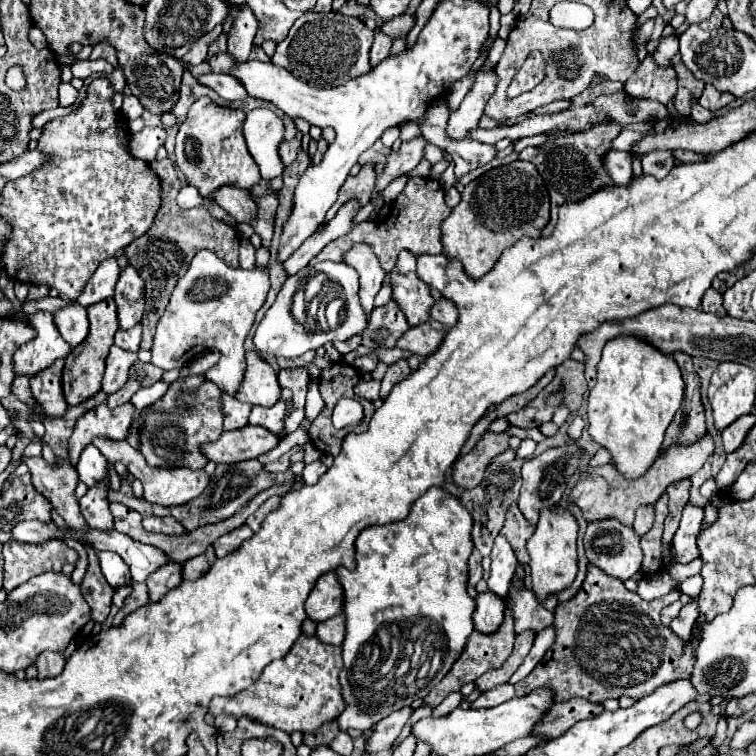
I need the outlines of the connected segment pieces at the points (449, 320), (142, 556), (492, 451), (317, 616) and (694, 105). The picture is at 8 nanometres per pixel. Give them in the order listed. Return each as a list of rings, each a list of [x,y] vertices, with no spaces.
[[[439,298],[431,310],[429,310],[429,316],[433,320],[439,320],[445,328],[451,328],[455,322],[457,322],[457,308],[455,304],[451,304],[447,298]]]
[[[89,530],[87,542],[97,550],[113,550],[117,552],[131,568],[131,576],[137,582],[145,582],[155,570],[169,564],[171,558],[157,546],[143,544],[135,538],[129,538],[127,534],[121,534],[117,530],[101,532],[101,530]]]
[[[509,426],[507,430],[495,434],[495,432],[485,432],[483,438],[477,442],[477,446],[461,456],[455,466],[453,466],[453,482],[457,482],[461,488],[473,488],[481,482],[485,468],[493,462],[495,456],[503,454],[509,448],[509,438],[519,436],[519,438],[533,438],[533,430],[521,430],[515,426]]]
[[[327,572],[319,578],[315,588],[311,590],[307,598],[307,616],[315,622],[323,622],[327,618],[333,618],[343,612],[345,600],[343,600],[343,586],[339,584],[335,572]]]
[[[693,96],[691,98],[691,120],[695,120],[695,122],[709,122],[711,118],[715,118],[715,114],[711,110],[705,110],[699,104],[699,96]]]

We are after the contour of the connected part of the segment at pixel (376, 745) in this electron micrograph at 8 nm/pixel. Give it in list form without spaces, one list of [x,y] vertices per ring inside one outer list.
[[[403,706],[403,708],[395,710],[393,714],[389,714],[389,718],[383,718],[375,726],[375,732],[369,740],[367,752],[379,752],[379,750],[389,748],[395,742],[395,738],[399,736],[405,722],[411,718],[411,714],[413,714],[413,706]]]

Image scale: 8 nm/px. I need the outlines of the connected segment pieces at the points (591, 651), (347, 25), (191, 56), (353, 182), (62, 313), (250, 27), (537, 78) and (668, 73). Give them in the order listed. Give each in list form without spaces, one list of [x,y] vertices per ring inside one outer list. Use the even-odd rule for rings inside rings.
[[[587,566],[587,578],[575,598],[559,602],[555,610],[557,640],[543,656],[543,662],[521,680],[517,696],[527,696],[537,688],[549,688],[555,702],[585,698],[593,704],[603,704],[609,698],[631,696],[643,698],[657,686],[691,678],[695,668],[693,642],[681,640],[671,628],[661,624],[661,610],[679,600],[673,590],[655,600],[643,600],[637,592],[625,588],[617,578],[609,578],[597,566]]]
[[[305,12],[295,20],[289,36],[277,44],[271,62],[291,70],[297,78],[303,78],[303,82],[311,86],[337,86],[371,70],[369,50],[373,38],[375,28],[367,28],[361,20],[345,20],[345,16],[339,12]]]
[[[219,24],[219,26],[215,26],[215,30],[207,32],[203,38],[199,38],[199,40],[191,46],[191,50],[183,56],[183,62],[187,62],[187,64],[201,64],[201,62],[207,58],[207,52],[209,52],[211,42],[213,42],[221,32],[223,32],[223,26]]]
[[[367,162],[357,176],[349,176],[347,182],[341,186],[339,198],[337,198],[337,202],[331,206],[331,210],[327,212],[327,218],[325,218],[325,220],[333,218],[333,216],[337,214],[337,210],[339,210],[349,198],[359,198],[361,204],[367,204],[369,198],[371,198],[373,188],[375,188],[375,182],[377,182],[375,162]]]
[[[73,304],[69,308],[55,312],[55,324],[59,326],[61,336],[73,346],[79,346],[87,334],[89,334],[89,320],[87,320],[87,308]]]
[[[243,4],[243,10],[239,12],[231,34],[229,34],[229,48],[227,52],[233,56],[235,62],[245,62],[253,50],[253,38],[257,32],[257,18],[251,12],[247,4]]]
[[[537,50],[529,54],[529,58],[525,60],[525,64],[519,68],[519,72],[515,74],[513,82],[509,84],[509,98],[515,98],[531,88],[535,88],[545,76],[545,56],[539,54]]]
[[[647,56],[633,76],[625,82],[623,90],[631,98],[647,98],[667,104],[677,90],[677,76],[673,68],[659,68],[651,56]]]

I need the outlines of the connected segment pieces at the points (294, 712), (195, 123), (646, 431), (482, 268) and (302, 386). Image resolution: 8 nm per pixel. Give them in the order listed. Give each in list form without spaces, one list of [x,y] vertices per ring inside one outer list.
[[[301,634],[285,658],[275,660],[269,666],[265,666],[263,674],[257,678],[255,684],[251,684],[247,690],[241,690],[237,696],[229,696],[229,698],[215,696],[211,700],[209,712],[215,716],[219,716],[219,714],[235,716],[237,720],[247,716],[249,720],[257,720],[263,726],[273,726],[273,728],[283,730],[287,734],[291,734],[291,732],[313,732],[315,734],[325,722],[337,720],[343,714],[343,710],[347,708],[343,694],[341,694],[341,684],[339,684],[341,670],[343,670],[341,646],[325,644],[317,636]]]
[[[199,98],[187,112],[187,120],[181,124],[175,146],[175,164],[185,174],[187,184],[195,186],[207,202],[215,204],[213,194],[223,186],[237,186],[241,190],[251,190],[261,182],[259,168],[253,156],[247,152],[243,138],[243,120],[241,110],[217,106],[211,98]]]
[[[633,334],[607,340],[597,370],[597,384],[587,398],[589,434],[611,452],[625,478],[639,478],[659,456],[663,434],[683,404],[685,380],[671,356]]]
[[[515,160],[481,174],[465,186],[461,202],[441,222],[443,254],[449,260],[457,258],[463,264],[465,274],[473,280],[479,280],[495,266],[505,248],[513,246],[523,236],[539,238],[547,222],[549,194],[541,174],[537,172],[537,166]]]
[[[303,368],[295,370],[279,370],[279,384],[281,388],[289,388],[293,392],[293,404],[295,408],[305,408],[305,394],[307,394],[307,380],[309,374]]]

